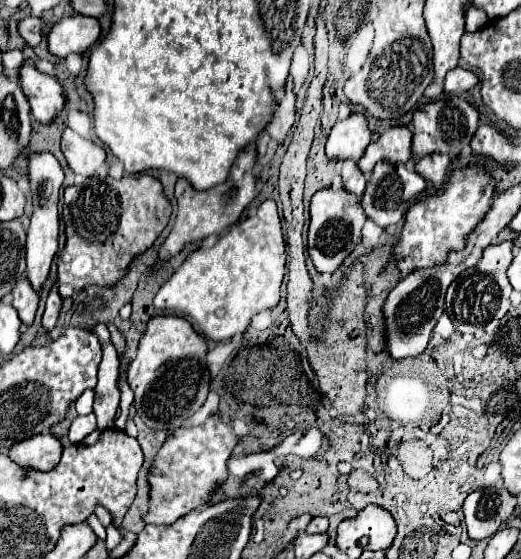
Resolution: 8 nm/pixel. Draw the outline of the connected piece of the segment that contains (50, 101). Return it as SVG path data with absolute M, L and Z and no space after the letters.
M23 64L19 68L19 84L31 104L33 120L49 124L61 112L65 96L61 84L53 76L35 70L31 64Z

